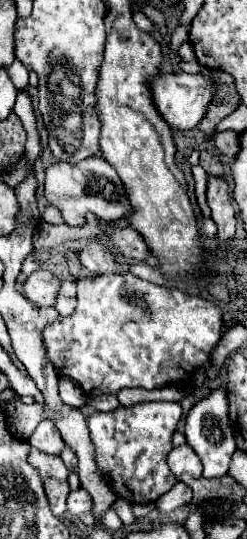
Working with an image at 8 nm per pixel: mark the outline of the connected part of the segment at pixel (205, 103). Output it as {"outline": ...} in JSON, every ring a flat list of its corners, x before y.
{"outline":[[173,73,173,75,157,75,151,81,151,93,153,93,153,101,157,105,157,111,163,115,163,119,177,131,177,129,189,129,195,127,203,115,207,113,207,107,211,105,215,93,217,93,217,85,211,83,211,79,207,79,207,75,203,73]]}

